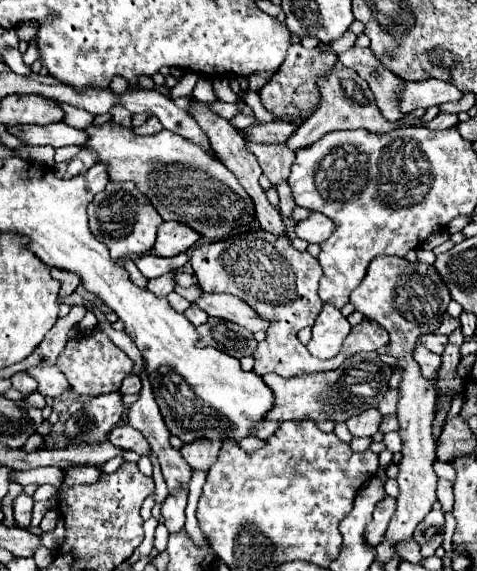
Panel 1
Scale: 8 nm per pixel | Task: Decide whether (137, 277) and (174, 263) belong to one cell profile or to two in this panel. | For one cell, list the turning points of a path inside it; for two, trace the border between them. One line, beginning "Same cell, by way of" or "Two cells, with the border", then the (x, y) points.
Two cells, with the border (132, 258), (138, 270), (149, 279)

